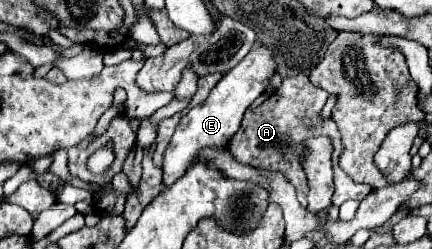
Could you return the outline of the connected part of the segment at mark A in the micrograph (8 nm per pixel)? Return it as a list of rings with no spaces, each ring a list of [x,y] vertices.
[[[320,88],[320,94],[310,96],[310,106],[308,106],[308,100],[304,100],[306,94],[302,96],[294,96],[294,100],[286,106],[280,106],[280,102],[276,104],[276,94],[274,94],[274,100],[272,96],[262,104],[258,106],[256,110],[246,110],[246,116],[242,120],[242,126],[240,130],[234,134],[232,138],[232,146],[230,146],[230,152],[234,154],[234,158],[242,164],[250,164],[250,166],[256,166],[256,168],[266,168],[266,170],[272,170],[272,172],[282,172],[290,184],[296,188],[296,196],[298,196],[298,202],[302,208],[306,208],[306,174],[304,174],[304,166],[302,166],[302,154],[304,154],[304,142],[308,138],[314,138],[314,136],[328,136],[332,138],[332,146],[334,146],[334,152],[332,152],[332,168],[334,168],[334,206],[340,206],[342,202],[354,198],[354,200],[364,200],[372,188],[368,184],[356,184],[352,182],[340,168],[338,168],[338,154],[340,154],[340,142],[336,138],[340,138],[340,132],[336,128],[336,122],[326,122],[322,120],[318,114],[322,112],[324,104],[326,104],[326,98],[328,98],[328,92],[324,92]]]

